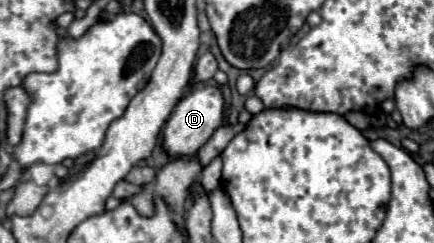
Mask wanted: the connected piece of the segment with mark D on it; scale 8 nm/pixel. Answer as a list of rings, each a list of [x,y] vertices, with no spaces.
[[[201,85],[197,89],[193,89],[187,97],[183,97],[169,121],[165,123],[163,135],[165,135],[165,149],[171,157],[179,157],[179,155],[189,155],[189,153],[197,153],[201,145],[205,145],[209,141],[209,137],[213,135],[213,131],[217,127],[223,125],[223,115],[225,115],[225,97],[219,85]]]

